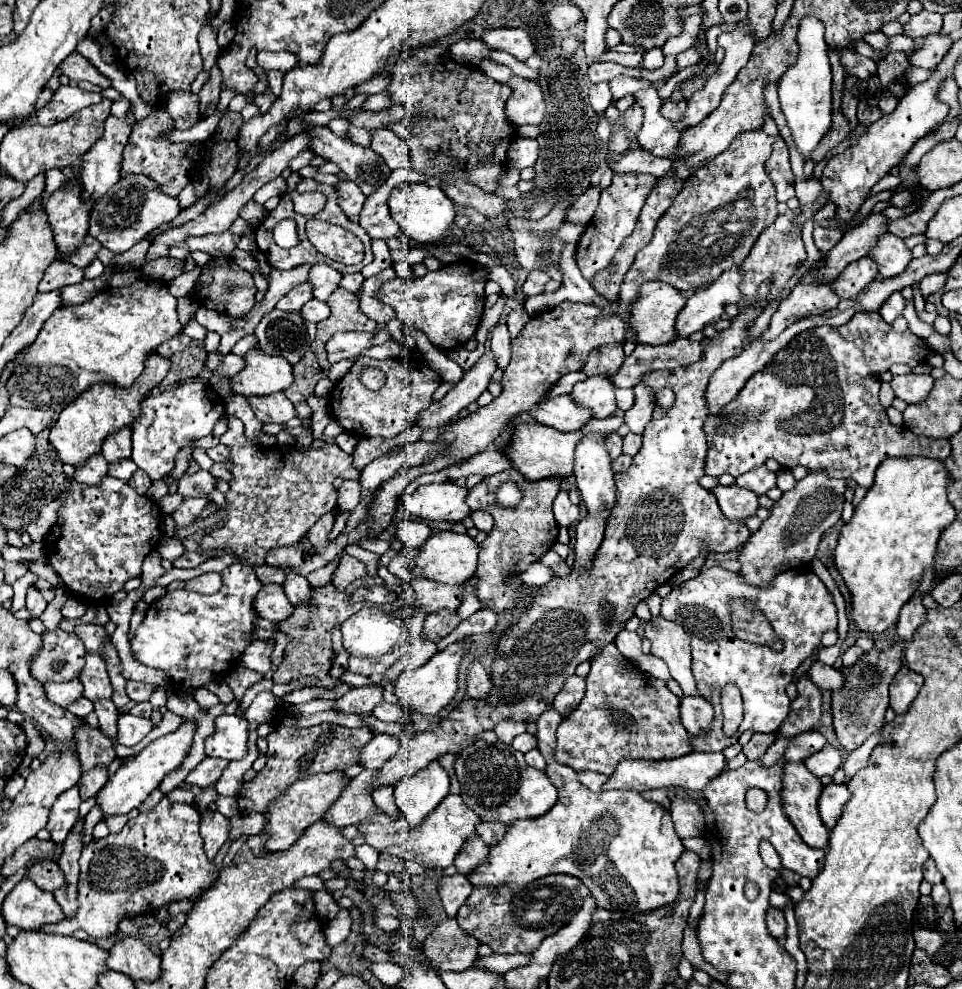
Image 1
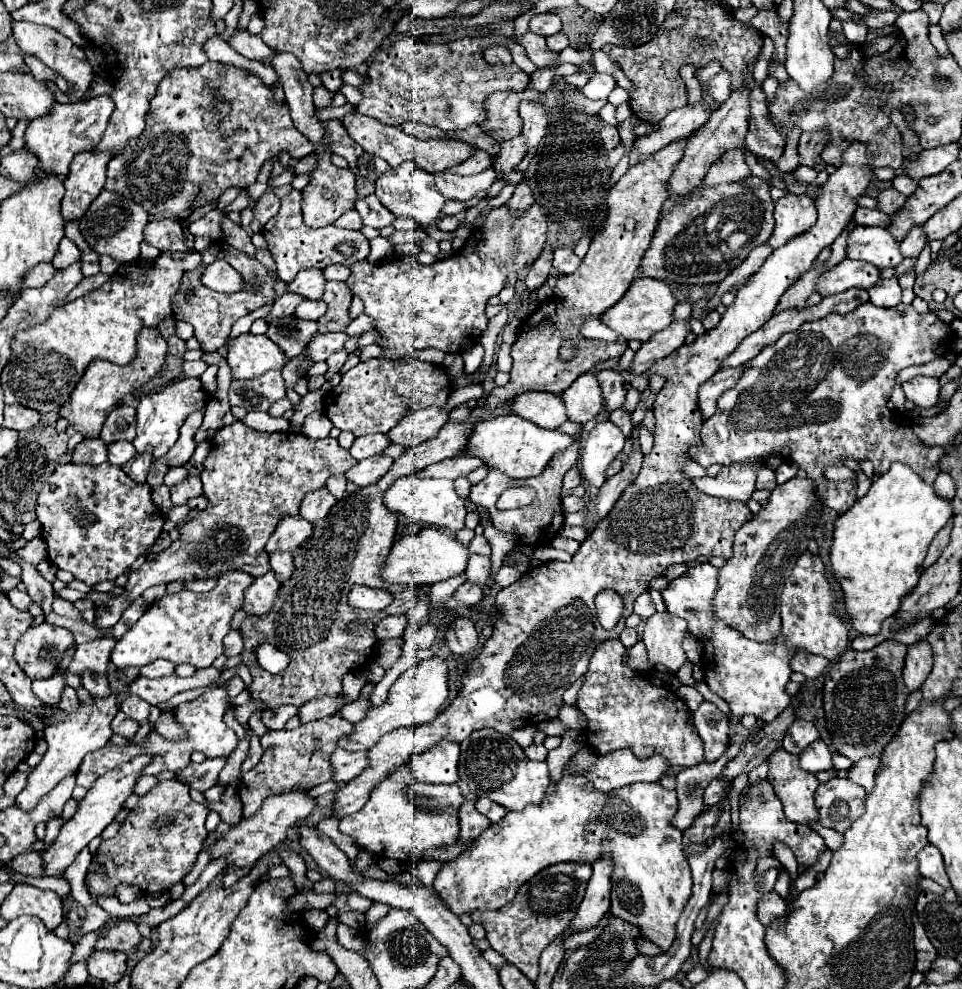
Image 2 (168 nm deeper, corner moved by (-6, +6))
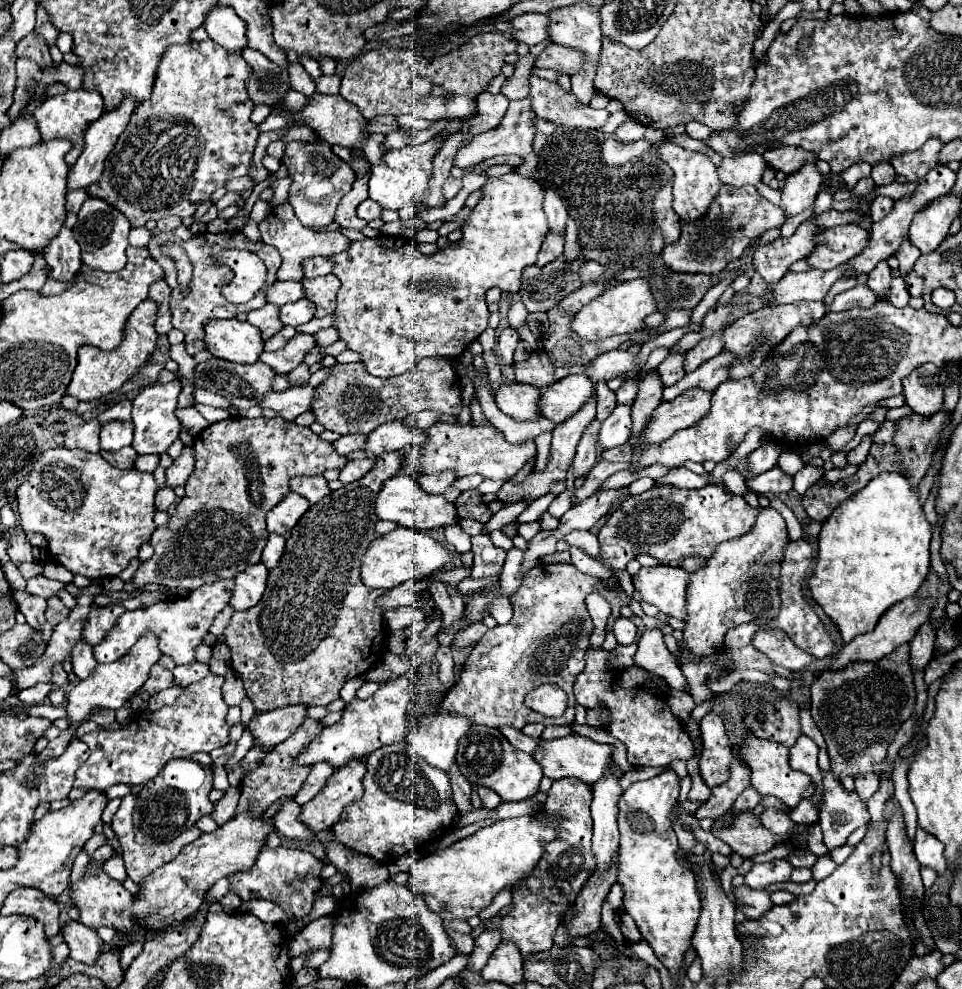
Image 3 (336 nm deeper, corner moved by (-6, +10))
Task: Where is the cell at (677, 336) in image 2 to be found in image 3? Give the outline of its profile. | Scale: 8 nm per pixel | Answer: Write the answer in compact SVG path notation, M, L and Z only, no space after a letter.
M615 349L599 355L593 363L589 363L585 375L591 377L591 381L599 381L599 379L609 381L613 377L621 377L623 373L635 369L635 365L637 365L637 355Z

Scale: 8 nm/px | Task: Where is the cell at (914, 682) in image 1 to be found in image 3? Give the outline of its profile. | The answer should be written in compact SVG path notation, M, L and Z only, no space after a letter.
M923 623L917 631L917 635L909 643L911 647L911 667L913 671L923 671L929 661L933 659L933 647L935 647L935 631L931 623Z

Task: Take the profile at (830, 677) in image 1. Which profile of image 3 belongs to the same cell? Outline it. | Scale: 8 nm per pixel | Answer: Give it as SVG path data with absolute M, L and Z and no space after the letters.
M761 629L753 637L753 645L761 653L765 653L775 665L787 667L791 671L801 671L817 661L809 653L803 653L803 649L799 649L791 641L791 637L787 637L787 633L783 633L781 629L769 629L769 631Z

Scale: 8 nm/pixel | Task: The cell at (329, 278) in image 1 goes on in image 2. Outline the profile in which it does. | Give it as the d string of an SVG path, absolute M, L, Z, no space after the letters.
M305 269L303 273L297 273L297 277L287 285L287 293L299 293L307 301L315 301L323 295L323 273L321 269Z

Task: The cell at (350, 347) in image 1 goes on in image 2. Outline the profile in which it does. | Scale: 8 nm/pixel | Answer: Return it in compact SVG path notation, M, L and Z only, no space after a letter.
M317 333L309 345L303 351L303 357L307 357L309 361L317 363L317 361L325 361L331 353L339 351L347 341L345 333Z

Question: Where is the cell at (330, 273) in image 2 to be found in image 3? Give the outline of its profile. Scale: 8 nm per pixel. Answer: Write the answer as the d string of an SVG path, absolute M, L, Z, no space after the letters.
M313 257L313 259L305 261L303 267L305 267L305 277L319 277L319 275L333 273L335 263L327 257Z

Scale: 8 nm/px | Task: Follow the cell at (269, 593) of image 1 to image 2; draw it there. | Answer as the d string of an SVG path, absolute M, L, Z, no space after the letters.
M267 571L265 575L255 577L255 581L245 589L243 611L247 615L267 613L267 609L271 609L271 603L275 601L277 591L279 591L279 581L275 579L275 573Z

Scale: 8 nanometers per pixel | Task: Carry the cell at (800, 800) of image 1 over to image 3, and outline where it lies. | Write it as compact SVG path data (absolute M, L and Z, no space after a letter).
M747 737L741 747L741 759L751 767L751 785L759 791L759 795L775 795L779 797L789 809L795 809L799 801L803 799L803 793L807 787L813 783L807 773L795 771L789 765L789 749L785 745L767 741L767 739L757 739L757 737Z

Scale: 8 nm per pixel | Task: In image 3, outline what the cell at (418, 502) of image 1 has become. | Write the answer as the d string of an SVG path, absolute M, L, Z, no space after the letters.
M397 473L395 477L391 477L383 485L383 489L381 489L381 493L377 495L377 501L375 501L375 513L377 513L379 519L395 521L403 527L411 527L411 529L417 529L417 531L445 527L445 525L459 521L455 505L449 503L443 493L433 495L433 493L423 491L417 485L417 479L413 475L407 475L407 473Z

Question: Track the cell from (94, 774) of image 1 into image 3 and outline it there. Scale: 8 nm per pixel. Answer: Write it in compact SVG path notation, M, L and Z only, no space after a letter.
M207 675L205 679L189 685L185 693L173 703L159 711L143 711L125 725L121 731L105 729L91 731L81 739L89 745L91 755L85 765L75 773L75 787L107 789L117 783L141 785L163 769L171 759L185 759L195 751L213 751L229 743L230 727L227 725L227 703L223 699L221 687L225 677Z

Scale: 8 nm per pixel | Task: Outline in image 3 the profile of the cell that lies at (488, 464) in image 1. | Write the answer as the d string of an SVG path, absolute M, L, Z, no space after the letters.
M445 469L443 473L433 473L433 475L419 473L417 481L427 493L443 493L443 489L447 489L455 481L455 473L451 473L451 469Z

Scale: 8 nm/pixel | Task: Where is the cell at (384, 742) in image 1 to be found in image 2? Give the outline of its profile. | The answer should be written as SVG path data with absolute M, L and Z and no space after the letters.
M335 749L329 759L331 759L331 767L333 767L333 781L347 783L355 775L359 775L363 765L367 763L367 751L347 753L345 749Z

